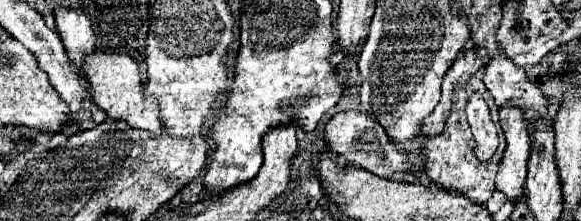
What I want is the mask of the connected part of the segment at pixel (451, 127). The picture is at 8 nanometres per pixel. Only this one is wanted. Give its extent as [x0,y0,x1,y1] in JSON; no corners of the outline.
[424,69,506,205]

